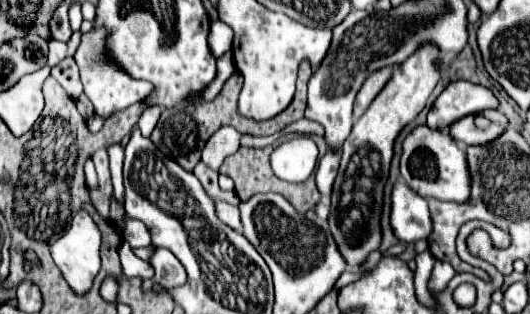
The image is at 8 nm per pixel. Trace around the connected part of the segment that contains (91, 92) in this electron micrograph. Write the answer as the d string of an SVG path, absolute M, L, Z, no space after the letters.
M93 29L87 35L81 37L81 45L75 53L75 61L79 65L81 71L81 81L85 87L85 95L91 99L93 107L95 107L95 115L107 119L117 111L127 109L129 105L137 103L137 101L145 101L145 97L151 93L151 85L147 81L137 81L133 77L129 77L119 65L115 65L113 61L109 61L105 57L105 29Z

